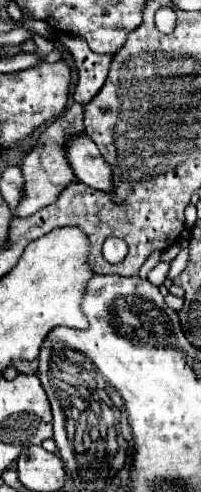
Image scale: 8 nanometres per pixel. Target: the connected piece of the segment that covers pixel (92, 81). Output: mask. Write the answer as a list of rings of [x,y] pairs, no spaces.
[[[60,35],[60,43],[68,47],[78,69],[78,85],[74,91],[74,101],[80,105],[86,105],[88,101],[94,99],[94,95],[104,85],[112,57],[94,53],[88,47],[88,43],[84,43],[84,39],[76,35]]]

